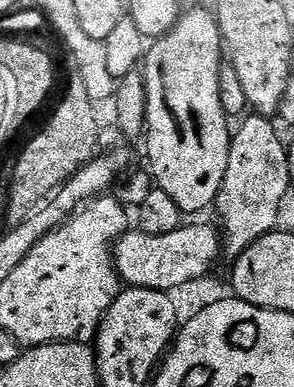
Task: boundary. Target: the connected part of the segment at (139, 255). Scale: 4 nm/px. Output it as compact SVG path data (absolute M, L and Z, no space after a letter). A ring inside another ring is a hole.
M184 224L176 232L164 236L127 232L117 240L113 254L118 274L127 287L175 292L181 286L204 277L217 264L218 254L220 258L223 250L223 239L215 227L213 230L210 226Z

